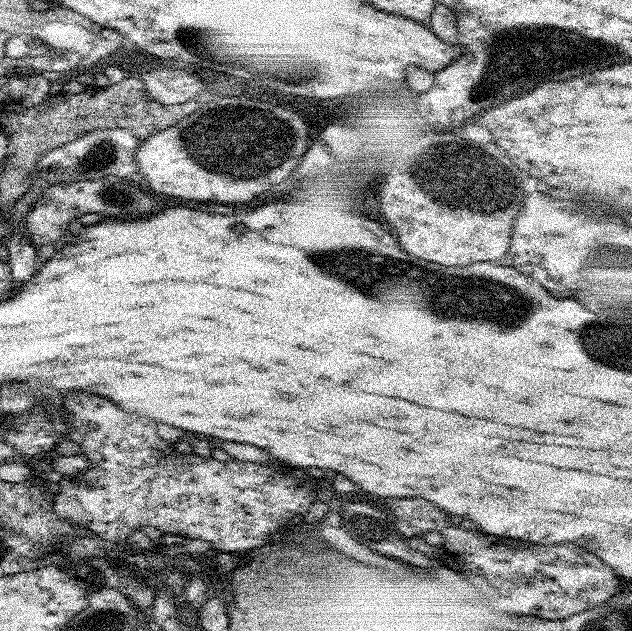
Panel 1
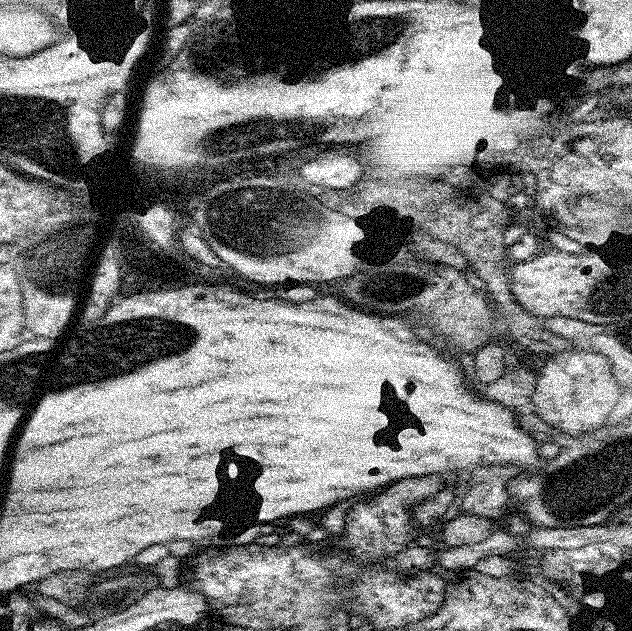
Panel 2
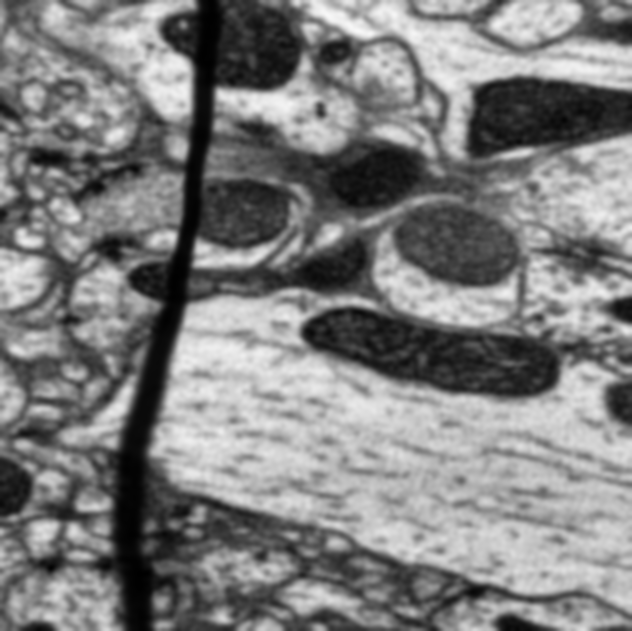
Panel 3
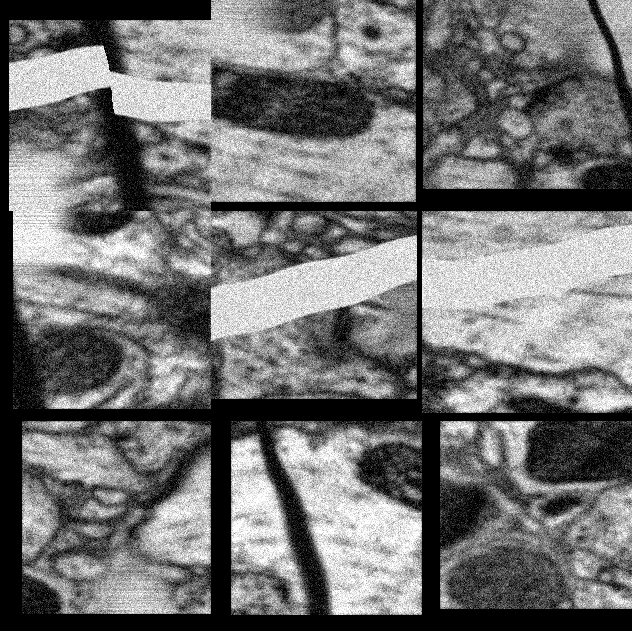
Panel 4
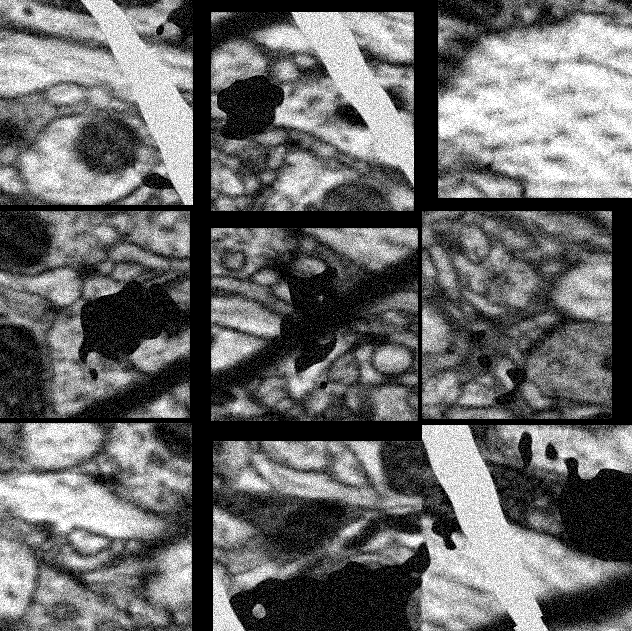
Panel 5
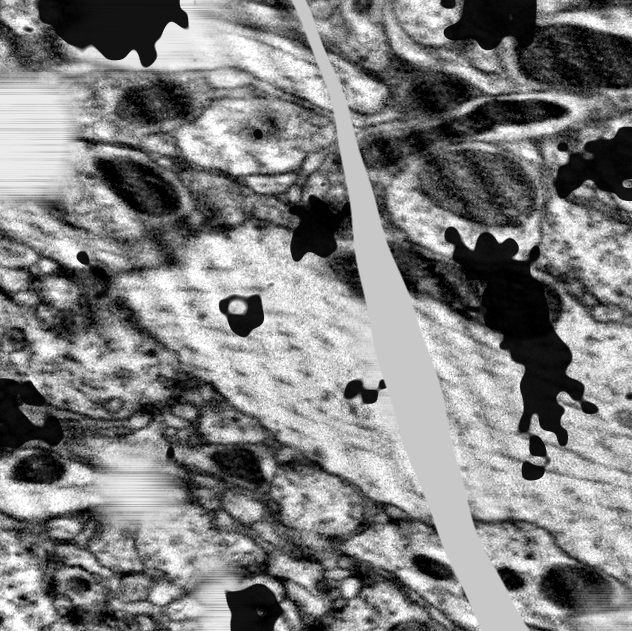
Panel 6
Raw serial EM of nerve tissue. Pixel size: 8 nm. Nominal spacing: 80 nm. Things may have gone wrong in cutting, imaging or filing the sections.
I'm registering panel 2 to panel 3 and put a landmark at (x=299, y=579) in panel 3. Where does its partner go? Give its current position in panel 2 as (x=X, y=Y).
(x=198, y=586)

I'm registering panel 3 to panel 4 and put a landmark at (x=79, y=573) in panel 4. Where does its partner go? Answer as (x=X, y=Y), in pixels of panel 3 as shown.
(x=54, y=454)

